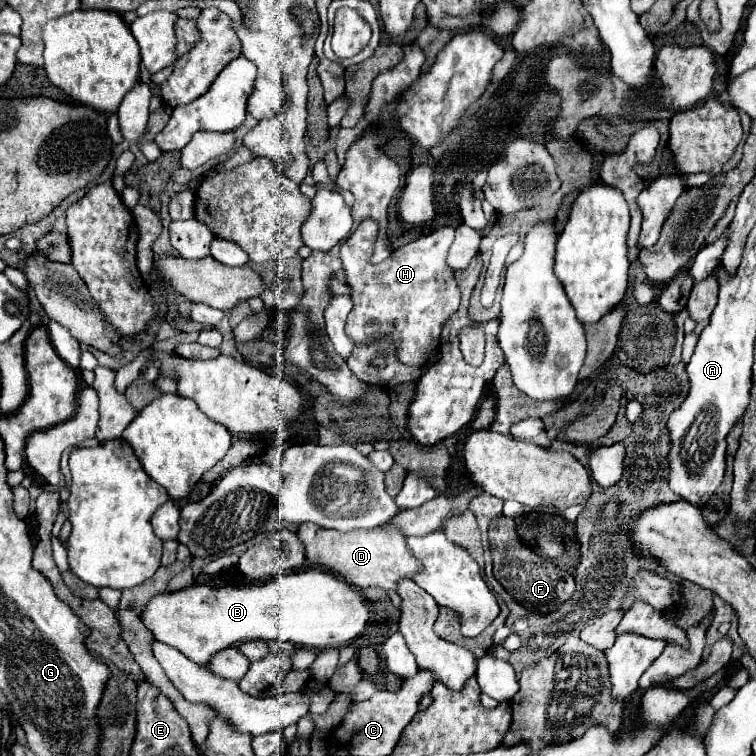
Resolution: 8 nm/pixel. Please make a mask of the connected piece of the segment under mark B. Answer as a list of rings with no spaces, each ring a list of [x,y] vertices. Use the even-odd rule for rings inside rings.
[[[308,568],[278,576],[264,584],[250,586],[226,586],[226,588],[210,588],[210,586],[190,586],[178,592],[164,592],[152,598],[142,612],[144,624],[154,632],[156,640],[180,650],[196,664],[206,664],[216,652],[232,646],[234,642],[248,640],[284,640],[304,648],[340,648],[356,638],[370,620],[370,610],[364,598],[352,590],[352,586],[332,572],[320,568]]]

